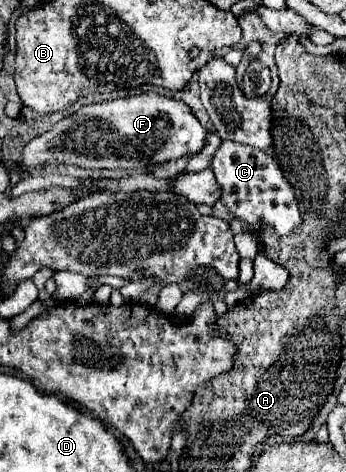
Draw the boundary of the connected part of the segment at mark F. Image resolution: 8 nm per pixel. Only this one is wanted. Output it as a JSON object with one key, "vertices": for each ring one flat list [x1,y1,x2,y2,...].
{"vertices":[[149,91,79,107,49,133,27,143,21,169,47,163,67,163,85,169,145,169,183,155,195,155,205,145,207,131,185,103]]}

